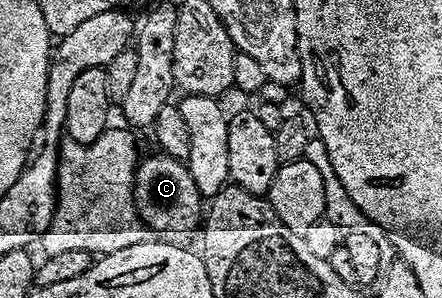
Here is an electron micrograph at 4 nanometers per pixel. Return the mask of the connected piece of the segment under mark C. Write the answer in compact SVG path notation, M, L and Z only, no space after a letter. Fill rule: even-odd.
M155 154L139 161L136 165L136 183L132 185L132 194L137 213L153 233L164 234L160 232L188 232L191 228L199 229L202 224L202 197L194 178L190 178L190 170L187 163L182 160L176 160L173 156Z

